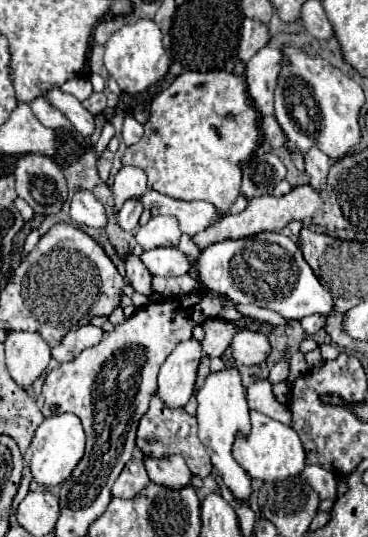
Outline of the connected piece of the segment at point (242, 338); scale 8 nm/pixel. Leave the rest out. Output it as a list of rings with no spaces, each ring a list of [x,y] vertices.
[[[245,329],[245,331],[237,333],[231,347],[233,347],[235,361],[241,365],[247,365],[247,367],[267,361],[269,353],[271,353],[271,343],[269,343],[267,335],[261,331],[255,333],[255,331]]]

